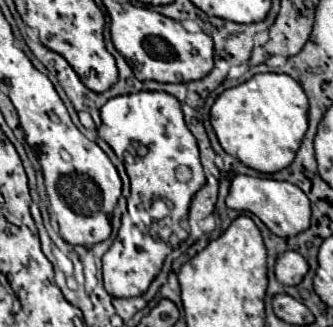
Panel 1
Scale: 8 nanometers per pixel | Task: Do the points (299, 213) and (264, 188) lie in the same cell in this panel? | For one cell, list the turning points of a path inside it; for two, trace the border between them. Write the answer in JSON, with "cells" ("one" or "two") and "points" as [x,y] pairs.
{"cells":"one","points":[[282,199]]}

